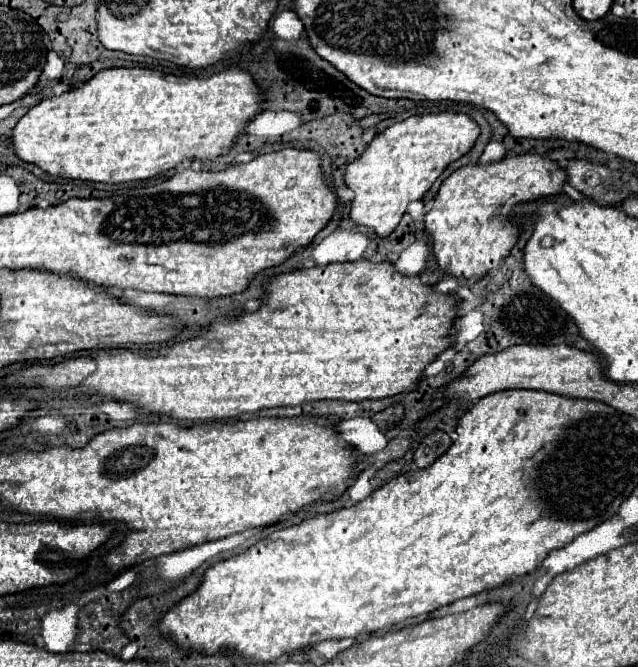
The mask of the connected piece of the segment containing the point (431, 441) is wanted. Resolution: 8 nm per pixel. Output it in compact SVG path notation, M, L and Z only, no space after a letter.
M438 430L434 434L430 434L428 438L422 440L422 444L418 446L418 450L414 452L414 462L418 468L428 468L432 462L436 462L448 448L450 448L452 440L446 432Z

